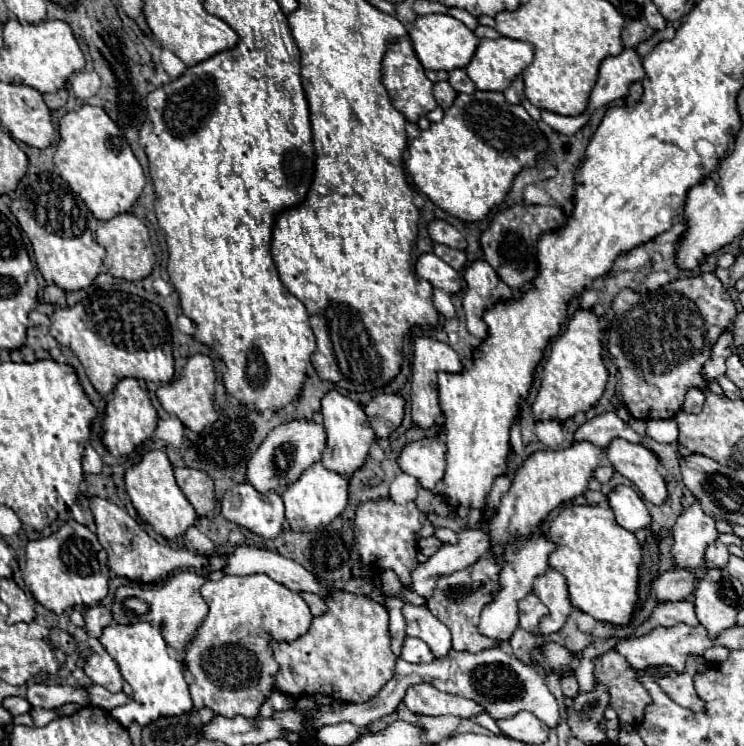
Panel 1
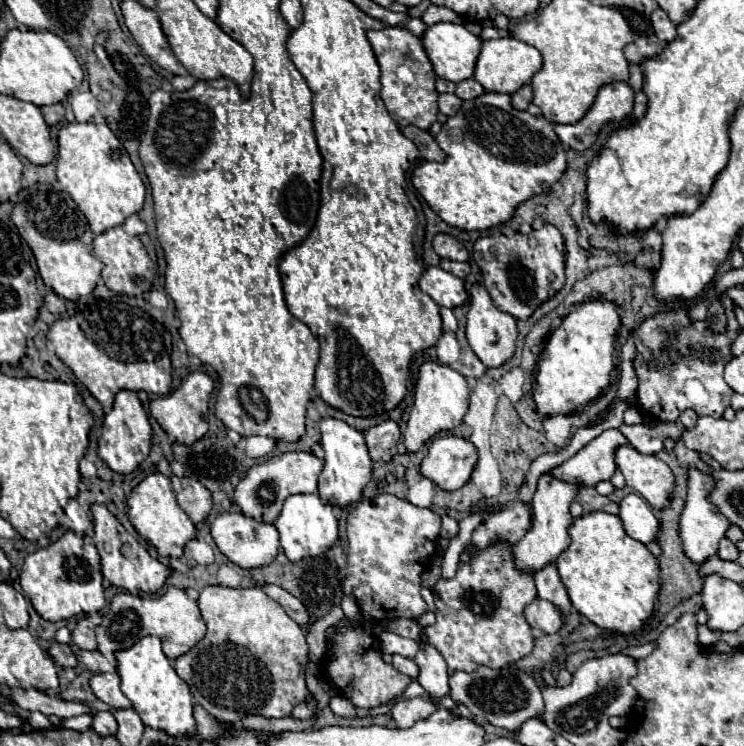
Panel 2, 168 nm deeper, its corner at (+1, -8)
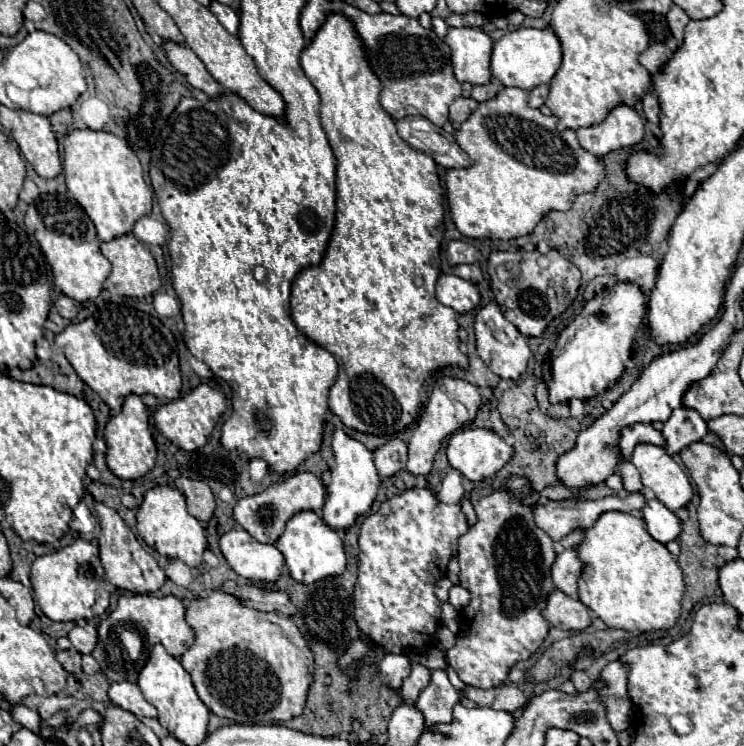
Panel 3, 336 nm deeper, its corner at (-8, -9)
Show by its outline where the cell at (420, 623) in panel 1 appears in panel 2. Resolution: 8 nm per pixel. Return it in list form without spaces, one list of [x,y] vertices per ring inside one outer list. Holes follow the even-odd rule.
[[[420,635],[420,649],[414,661],[420,667],[418,683],[432,695],[432,701],[438,703],[440,697],[448,695],[448,667],[436,647],[426,643],[426,635]]]

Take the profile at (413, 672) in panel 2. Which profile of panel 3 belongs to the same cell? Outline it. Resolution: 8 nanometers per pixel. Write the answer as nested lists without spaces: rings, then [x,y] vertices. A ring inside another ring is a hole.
[[[385,654],[379,660],[379,674],[389,690],[395,692],[395,688],[409,676],[411,672],[411,662],[405,654]]]

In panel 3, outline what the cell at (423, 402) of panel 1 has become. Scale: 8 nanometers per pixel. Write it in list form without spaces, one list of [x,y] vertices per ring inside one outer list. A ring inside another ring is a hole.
[[[443,376],[435,382],[433,392],[423,408],[423,418],[419,418],[417,428],[413,430],[413,436],[409,440],[409,460],[405,464],[405,470],[413,476],[427,476],[433,468],[433,456],[437,454],[437,450],[443,446],[443,440],[449,438],[453,432],[457,432],[461,428],[461,424],[455,418],[455,402],[461,402],[471,418],[475,418],[479,406],[481,406],[481,396],[477,392],[477,388],[473,384],[469,384],[467,380],[459,380],[459,378],[449,378]]]

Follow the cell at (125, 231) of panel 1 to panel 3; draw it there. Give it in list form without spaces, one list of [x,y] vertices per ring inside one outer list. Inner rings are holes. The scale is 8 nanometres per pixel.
[[[125,234],[111,242],[101,242],[101,254],[113,264],[113,270],[111,270],[109,278],[105,280],[105,290],[109,290],[111,294],[129,296],[129,298],[133,298],[133,296],[145,298],[145,296],[151,296],[161,286],[155,258],[135,236]]]

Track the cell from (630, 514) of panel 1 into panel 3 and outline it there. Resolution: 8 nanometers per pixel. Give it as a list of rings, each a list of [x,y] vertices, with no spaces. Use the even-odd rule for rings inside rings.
[[[647,500],[643,508],[643,520],[649,534],[661,544],[677,540],[681,534],[681,520],[659,500]]]

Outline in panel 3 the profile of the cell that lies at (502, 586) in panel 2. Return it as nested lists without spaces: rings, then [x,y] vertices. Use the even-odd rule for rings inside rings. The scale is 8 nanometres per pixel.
[[[509,476],[503,488],[483,496],[475,504],[477,522],[469,528],[467,534],[459,538],[459,566],[461,566],[461,586],[471,592],[469,606],[459,614],[461,630],[457,634],[455,648],[447,650],[447,662],[455,668],[459,678],[467,686],[475,688],[493,688],[501,686],[507,680],[507,674],[513,664],[527,660],[537,648],[543,644],[549,622],[543,618],[543,608],[547,604],[547,596],[555,590],[551,580],[551,566],[555,562],[553,540],[535,526],[533,506],[525,506],[523,498],[533,492],[531,482],[525,476]]]

